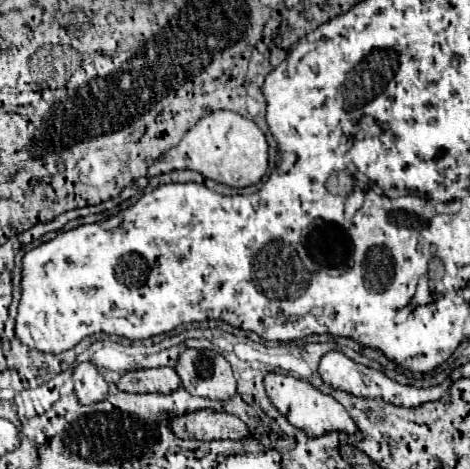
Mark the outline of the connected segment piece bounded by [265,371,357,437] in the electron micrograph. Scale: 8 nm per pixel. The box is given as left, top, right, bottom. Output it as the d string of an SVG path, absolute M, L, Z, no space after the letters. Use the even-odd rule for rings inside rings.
M269 371L269 373L265 373L265 391L267 391L269 399L273 401L273 405L291 421L291 425L305 429L313 437L323 435L327 431L343 431L343 433L349 433L349 435L357 431L347 409L337 399L333 399L331 395L315 389L309 381Z

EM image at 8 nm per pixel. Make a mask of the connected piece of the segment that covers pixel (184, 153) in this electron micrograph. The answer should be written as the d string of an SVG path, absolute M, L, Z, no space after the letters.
M215 111L209 117L203 117L193 129L185 133L179 145L163 153L151 167L149 175L161 175L173 169L193 169L205 175L207 179L231 185L247 187L263 179L269 167L269 145L263 131L255 121L235 113L235 111Z

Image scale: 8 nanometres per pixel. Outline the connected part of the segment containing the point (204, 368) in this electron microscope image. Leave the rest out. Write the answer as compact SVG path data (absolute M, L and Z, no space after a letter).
M185 349L175 365L183 387L191 395L229 399L235 393L235 377L227 359L211 349Z

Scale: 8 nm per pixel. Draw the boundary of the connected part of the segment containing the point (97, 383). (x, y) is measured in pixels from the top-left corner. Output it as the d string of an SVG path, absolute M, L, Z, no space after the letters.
M85 361L85 363L79 363L73 371L73 383L75 383L75 393L79 397L79 401L83 405L89 405L89 403L97 403L101 399L105 399L105 393L107 393L107 381L103 379L103 375L99 373L99 369Z

